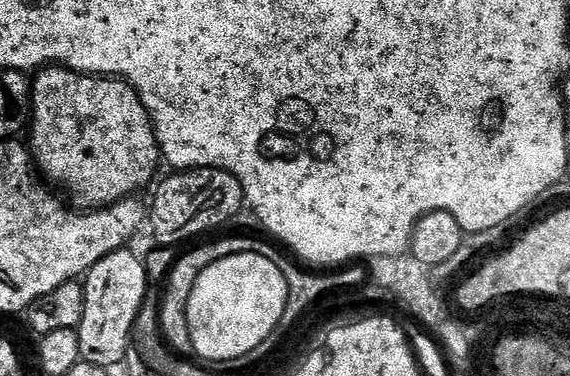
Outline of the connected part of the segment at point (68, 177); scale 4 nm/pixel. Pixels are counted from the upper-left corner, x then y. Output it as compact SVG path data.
M43 67L37 70L35 77L38 78L35 80L33 78L30 86L30 104L28 106L28 133L30 129L28 148L37 172L41 174L51 186L59 185L60 188L66 189L67 195L65 194L65 196L69 198L71 202L74 200L75 203L73 202L73 204L77 206L79 210L93 211L103 207L112 206L118 201L125 201L133 198L135 194L137 194L134 193L137 189L142 189L150 180L152 180L151 182L155 180L154 172L158 169L158 161L160 165L160 146L158 144L158 136L154 133L154 127L150 120L150 113L142 106L142 101L138 98L138 92L135 91L127 81L111 79L101 75L76 73L74 70L65 67Z

